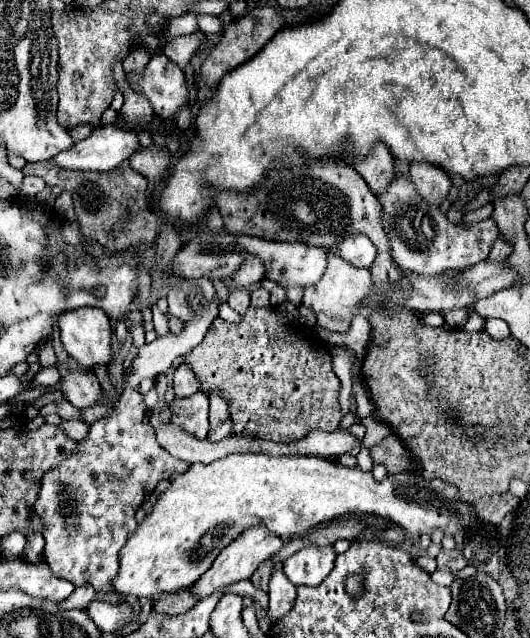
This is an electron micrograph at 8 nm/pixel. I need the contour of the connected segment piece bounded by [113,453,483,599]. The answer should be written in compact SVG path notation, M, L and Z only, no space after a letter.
M231 455L209 465L193 463L185 473L171 479L171 487L153 505L153 511L139 523L137 531L127 539L119 553L119 573L113 579L113 587L119 593L157 599L161 593L177 593L191 587L215 561L219 551L237 539L245 529L265 525L281 539L303 537L311 527L331 521L343 515L375 515L397 523L405 529L409 539L417 539L423 533L441 529L445 535L455 535L461 529L475 529L483 521L477 517L471 503L459 497L455 485L433 479L427 481L421 473L403 471L399 475L385 475L383 481L375 481L371 473L355 467L345 467L321 457L271 457L271 455Z

